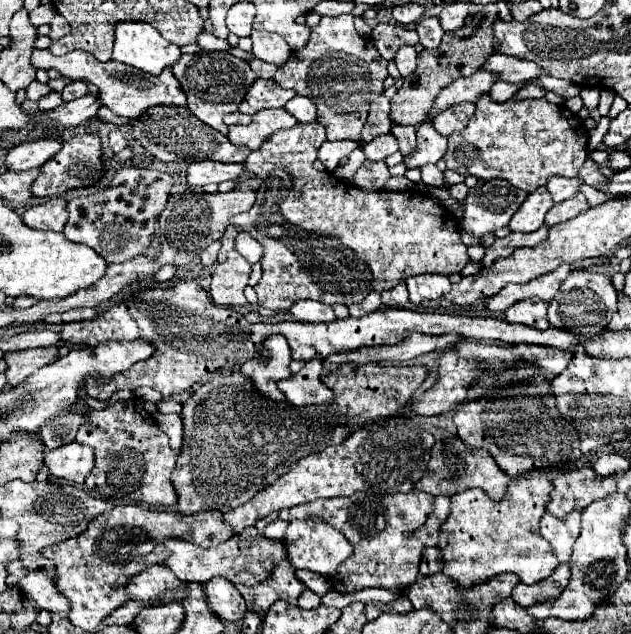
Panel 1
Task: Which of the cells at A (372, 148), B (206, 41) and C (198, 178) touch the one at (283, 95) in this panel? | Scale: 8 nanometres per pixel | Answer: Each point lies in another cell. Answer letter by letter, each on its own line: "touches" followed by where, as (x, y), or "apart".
A: apart
B: apart
C: apart

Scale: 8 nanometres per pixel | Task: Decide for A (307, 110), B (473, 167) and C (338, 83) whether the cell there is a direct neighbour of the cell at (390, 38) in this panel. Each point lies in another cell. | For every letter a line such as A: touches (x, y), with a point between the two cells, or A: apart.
A: apart
B: apart
C: touches (377, 49)

